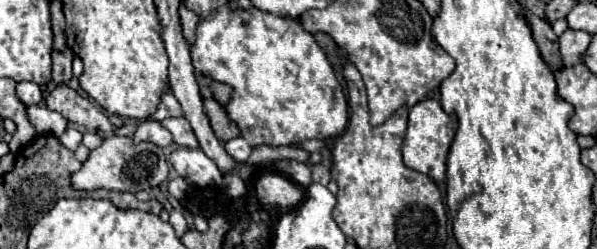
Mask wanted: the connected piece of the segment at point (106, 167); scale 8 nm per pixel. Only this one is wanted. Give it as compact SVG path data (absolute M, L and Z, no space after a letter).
M107 137L97 149L91 151L89 159L83 163L83 167L73 173L73 185L83 191L93 191L99 187L115 189L115 191L129 191L137 193L141 189L151 189L161 185L169 175L169 165L165 159L165 153L155 143L133 143L131 137Z

